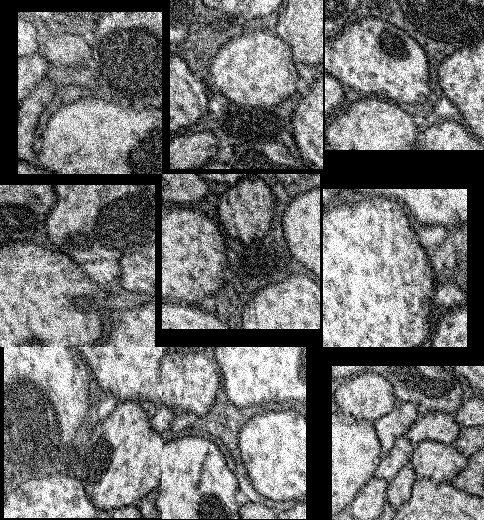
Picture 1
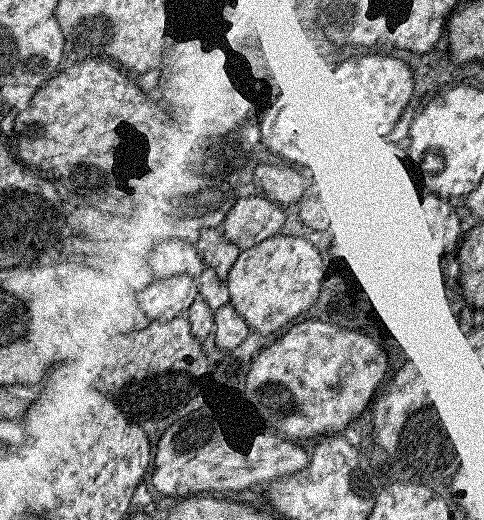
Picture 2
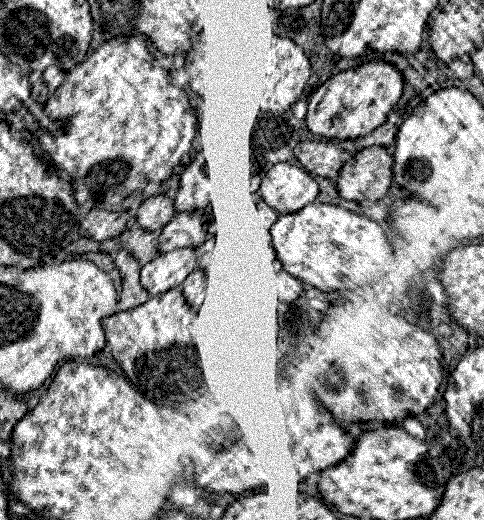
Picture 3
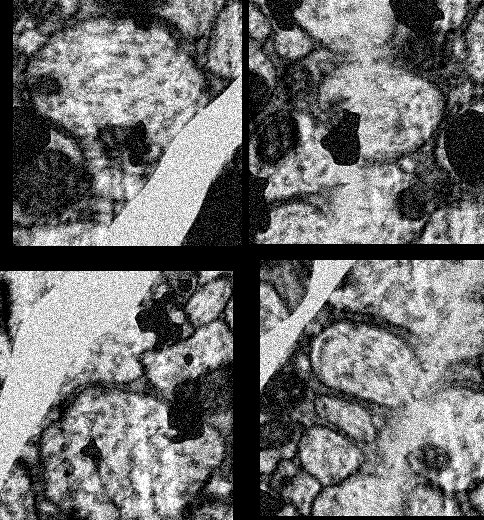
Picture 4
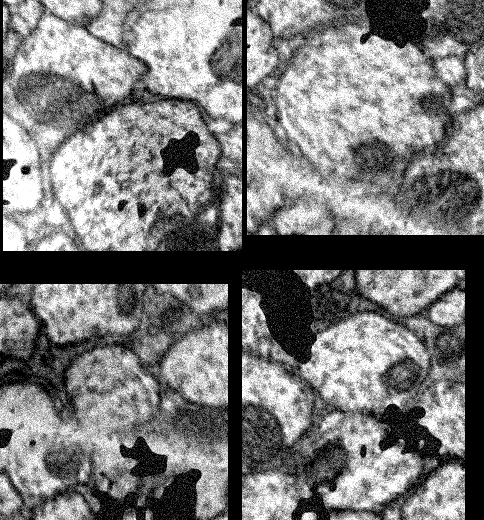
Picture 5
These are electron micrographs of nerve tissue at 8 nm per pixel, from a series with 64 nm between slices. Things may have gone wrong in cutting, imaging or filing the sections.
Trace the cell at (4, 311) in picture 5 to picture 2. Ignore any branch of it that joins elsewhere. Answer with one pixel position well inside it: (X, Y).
(483, 26)

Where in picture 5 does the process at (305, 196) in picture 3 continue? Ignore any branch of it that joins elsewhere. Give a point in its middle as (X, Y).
(202, 495)

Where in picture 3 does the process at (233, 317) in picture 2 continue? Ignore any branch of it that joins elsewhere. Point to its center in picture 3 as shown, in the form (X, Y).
(284, 287)

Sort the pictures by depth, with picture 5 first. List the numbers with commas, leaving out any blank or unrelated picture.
5, 1, 2, 4, 3

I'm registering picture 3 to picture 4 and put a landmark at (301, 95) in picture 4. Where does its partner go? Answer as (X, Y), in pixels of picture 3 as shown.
(304, 338)

